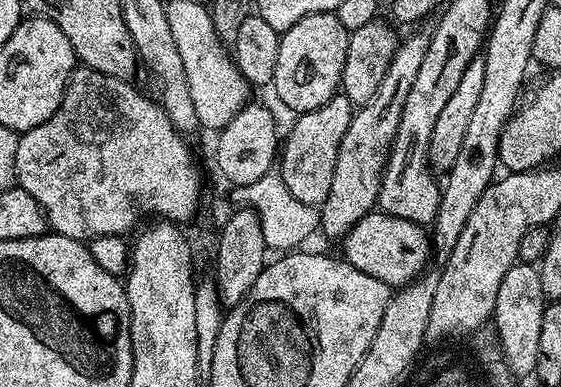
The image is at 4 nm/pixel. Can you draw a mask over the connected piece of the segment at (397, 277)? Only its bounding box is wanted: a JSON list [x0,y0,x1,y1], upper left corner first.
[340,209,432,289]

